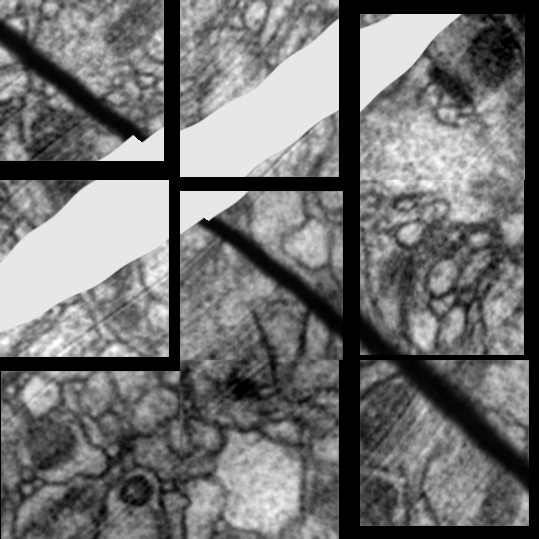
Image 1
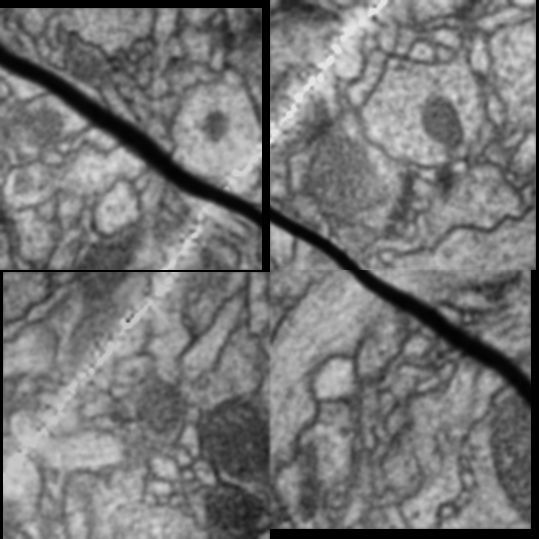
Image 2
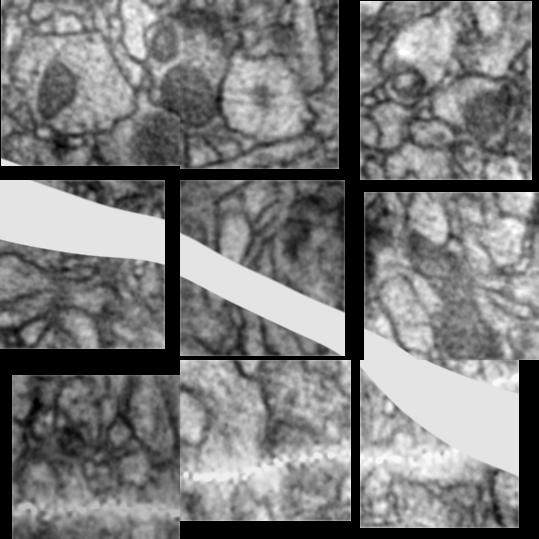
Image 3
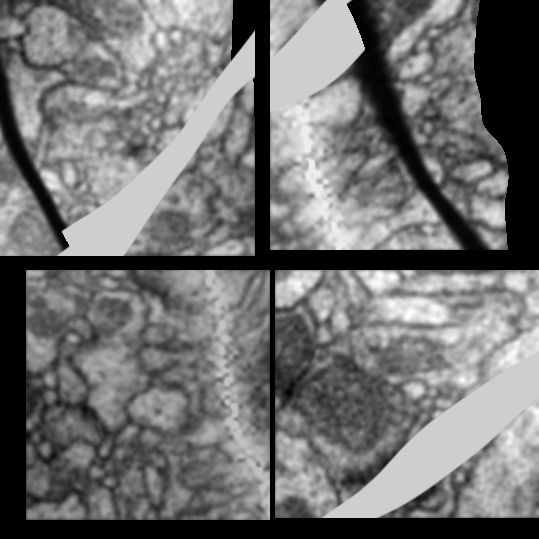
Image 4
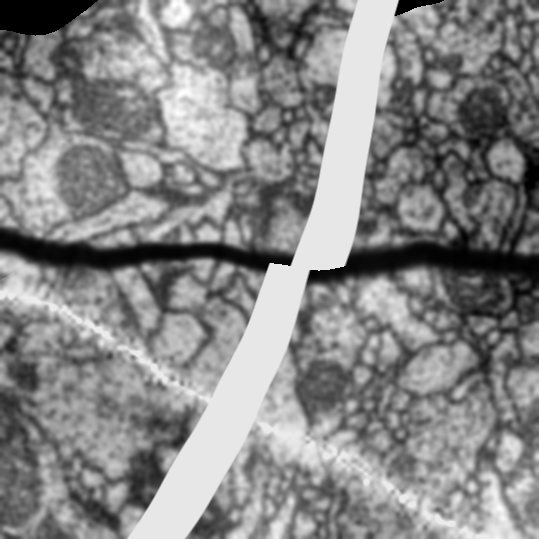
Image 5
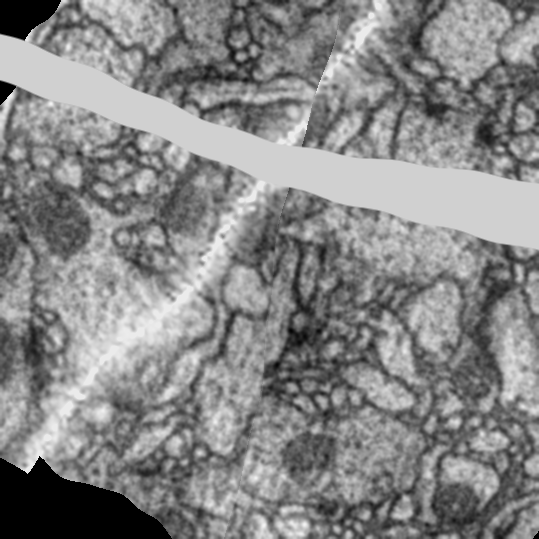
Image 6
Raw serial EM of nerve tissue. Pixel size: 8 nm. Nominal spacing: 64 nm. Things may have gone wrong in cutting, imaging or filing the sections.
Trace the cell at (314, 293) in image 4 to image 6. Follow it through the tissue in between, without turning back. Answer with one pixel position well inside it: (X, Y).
(429, 72)

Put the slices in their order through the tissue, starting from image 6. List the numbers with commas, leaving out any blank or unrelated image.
6, 1, 5, 3, 2, 4

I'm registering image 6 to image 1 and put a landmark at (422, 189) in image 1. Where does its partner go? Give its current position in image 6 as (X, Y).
(124, 264)

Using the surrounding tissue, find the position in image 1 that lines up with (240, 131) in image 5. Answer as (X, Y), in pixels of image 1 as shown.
(219, 465)

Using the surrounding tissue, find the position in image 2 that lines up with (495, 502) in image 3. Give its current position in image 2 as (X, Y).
(39, 489)

